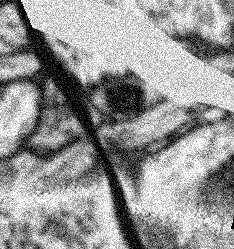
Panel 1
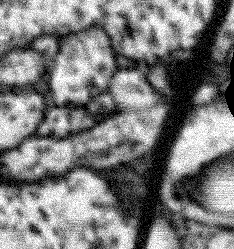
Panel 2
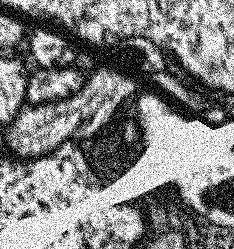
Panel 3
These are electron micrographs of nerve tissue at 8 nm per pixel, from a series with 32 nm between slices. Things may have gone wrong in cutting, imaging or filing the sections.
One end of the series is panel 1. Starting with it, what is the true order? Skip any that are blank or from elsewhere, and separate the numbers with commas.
1, 2, 3

